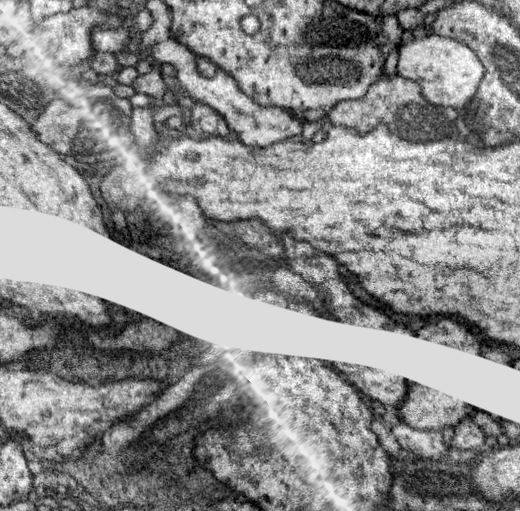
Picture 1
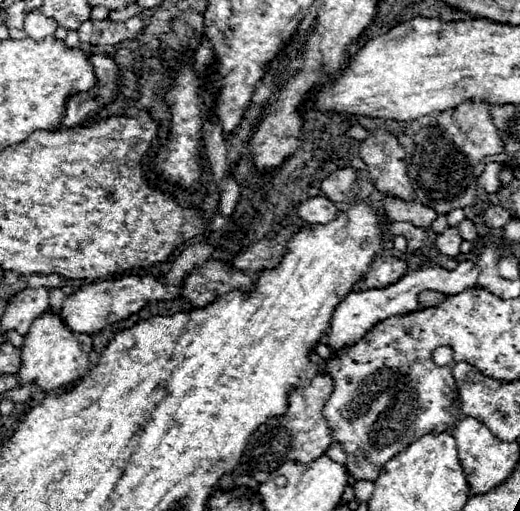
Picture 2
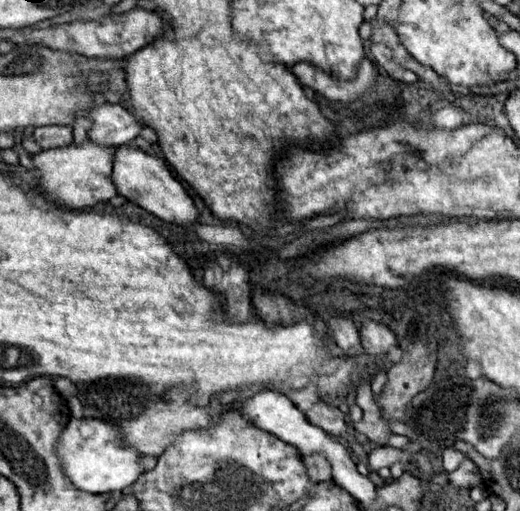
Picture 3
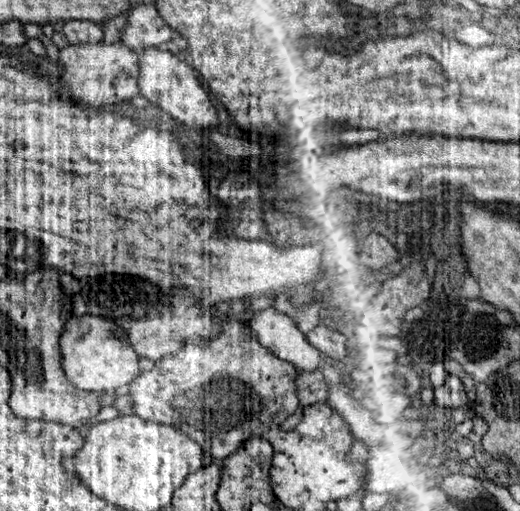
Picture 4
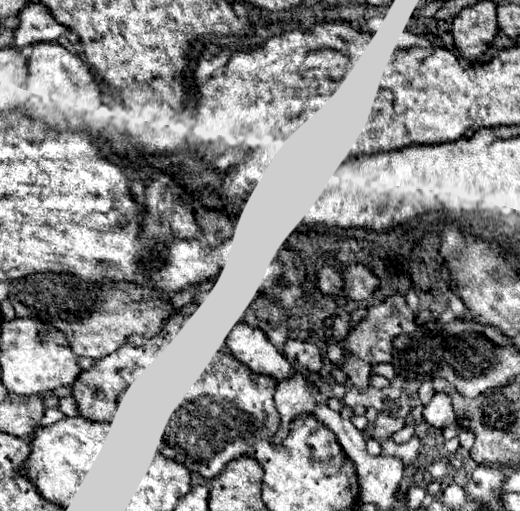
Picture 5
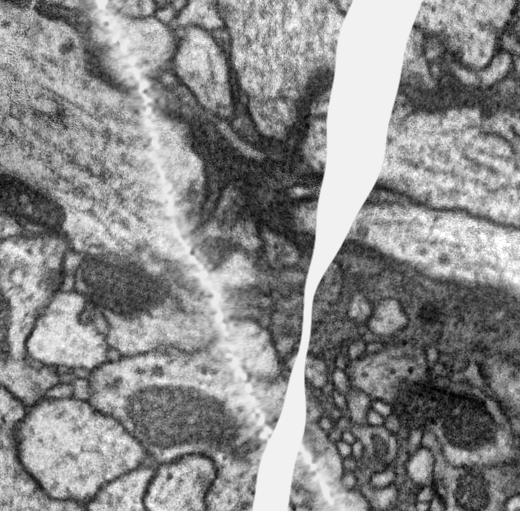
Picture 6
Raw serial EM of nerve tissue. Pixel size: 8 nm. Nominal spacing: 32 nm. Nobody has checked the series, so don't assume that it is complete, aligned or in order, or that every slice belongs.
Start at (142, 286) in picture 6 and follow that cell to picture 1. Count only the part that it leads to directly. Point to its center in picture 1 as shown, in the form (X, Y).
(394, 101)

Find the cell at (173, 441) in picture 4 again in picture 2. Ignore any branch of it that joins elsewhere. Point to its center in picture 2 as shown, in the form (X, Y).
(420, 497)

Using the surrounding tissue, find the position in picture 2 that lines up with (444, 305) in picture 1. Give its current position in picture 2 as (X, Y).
(100, 374)

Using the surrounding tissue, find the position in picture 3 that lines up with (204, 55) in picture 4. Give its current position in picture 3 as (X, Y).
(175, 147)

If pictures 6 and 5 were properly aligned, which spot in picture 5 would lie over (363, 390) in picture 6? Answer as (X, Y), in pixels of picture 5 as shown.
(362, 359)

